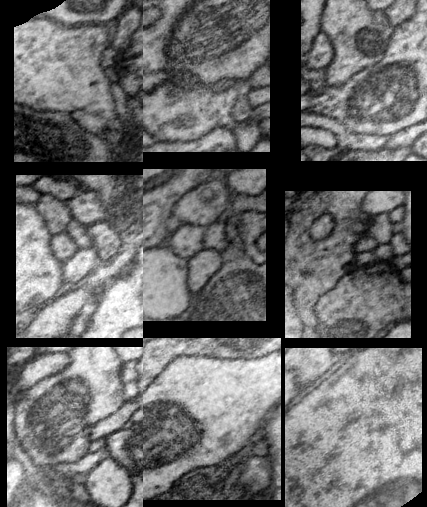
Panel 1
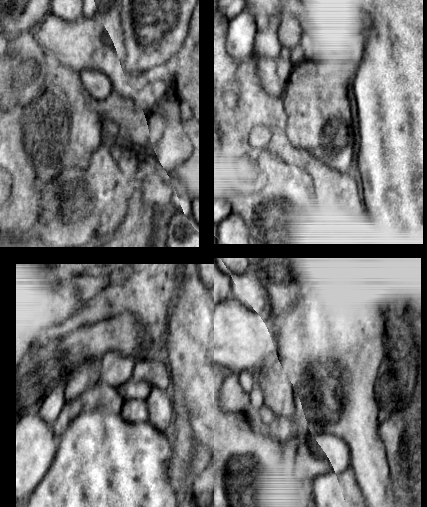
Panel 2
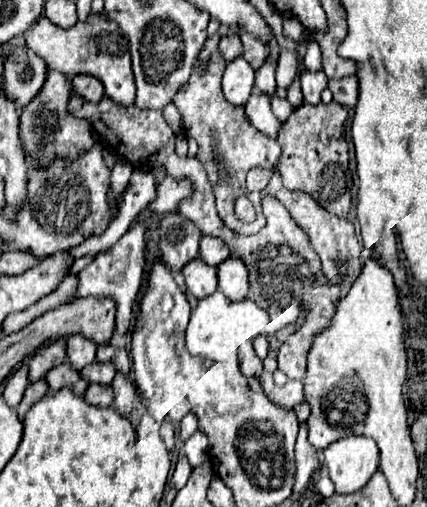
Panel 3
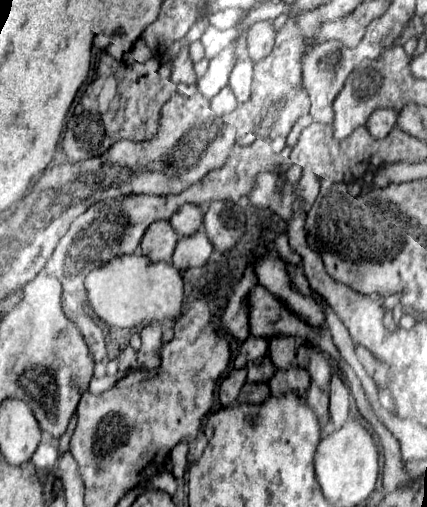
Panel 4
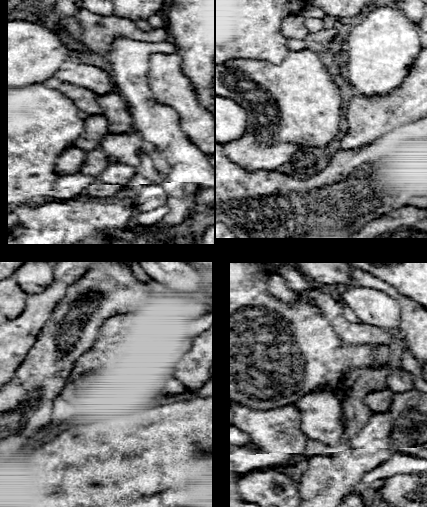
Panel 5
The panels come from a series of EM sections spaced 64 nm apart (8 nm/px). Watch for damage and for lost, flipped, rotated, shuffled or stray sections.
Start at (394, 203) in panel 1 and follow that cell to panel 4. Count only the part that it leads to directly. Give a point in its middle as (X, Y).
(241, 76)

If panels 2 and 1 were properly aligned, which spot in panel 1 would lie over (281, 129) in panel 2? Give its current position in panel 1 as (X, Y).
(320, 288)

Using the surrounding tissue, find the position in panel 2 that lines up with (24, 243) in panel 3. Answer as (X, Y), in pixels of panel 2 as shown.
(32, 241)

